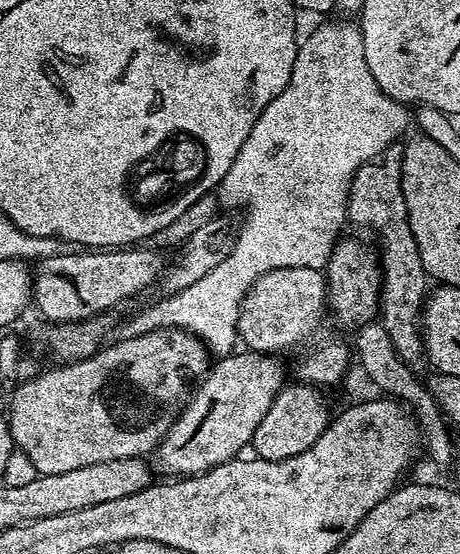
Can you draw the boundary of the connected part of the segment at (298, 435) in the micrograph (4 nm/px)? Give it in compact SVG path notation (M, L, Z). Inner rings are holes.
M293 382L281 389L271 402L271 410L263 414L263 422L255 430L251 448L258 460L282 460L303 454L307 446L315 446L315 438L325 432L331 419L329 404L320 387L304 382Z

